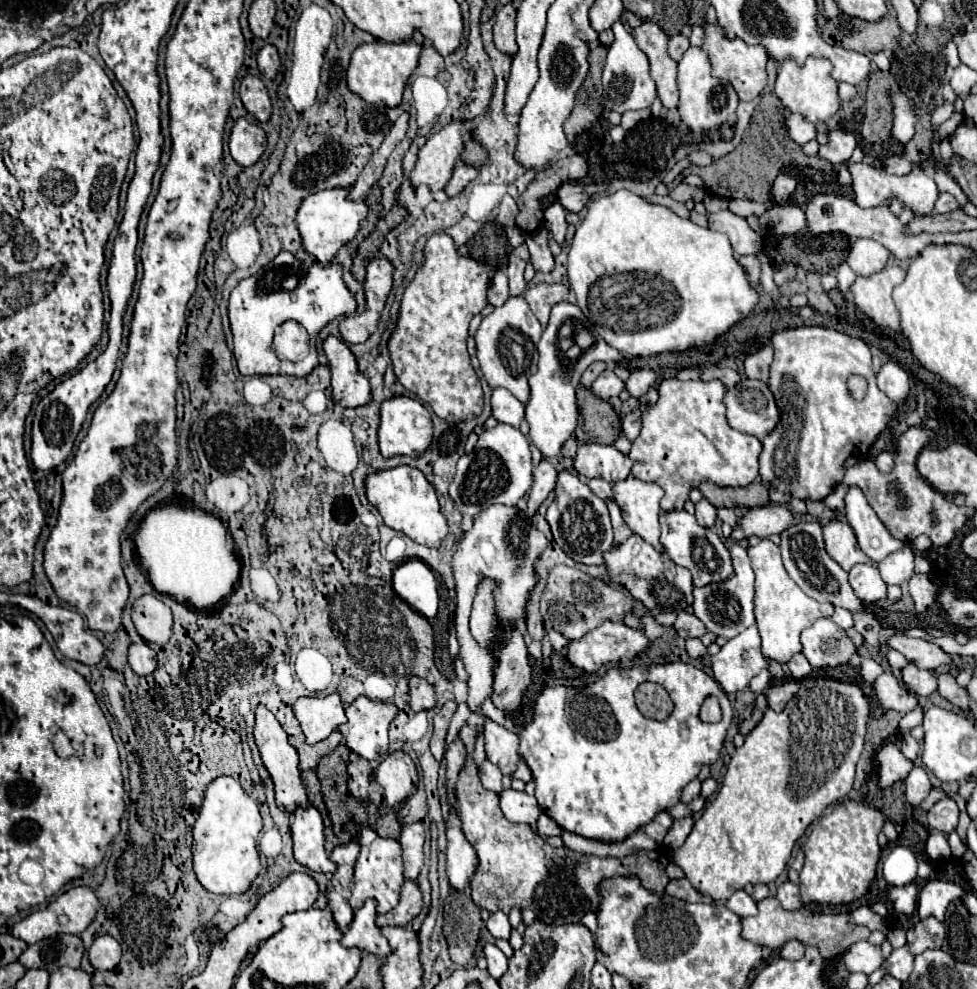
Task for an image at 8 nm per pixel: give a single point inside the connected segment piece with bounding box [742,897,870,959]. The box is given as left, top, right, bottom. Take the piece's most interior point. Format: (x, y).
(831, 934)

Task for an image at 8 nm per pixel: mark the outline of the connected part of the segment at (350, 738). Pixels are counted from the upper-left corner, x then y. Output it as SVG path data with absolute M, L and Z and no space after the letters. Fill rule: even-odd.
M358 697L354 703L346 707L346 717L348 723L340 725L338 731L344 735L346 745L350 751L364 759L378 759L388 751L388 725L398 713L398 707L392 703L382 703L382 701L372 701L368 697Z

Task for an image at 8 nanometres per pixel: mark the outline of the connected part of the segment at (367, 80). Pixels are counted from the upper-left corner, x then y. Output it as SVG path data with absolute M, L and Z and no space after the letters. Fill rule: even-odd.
M416 31L410 41L402 41L402 43L372 41L372 43L358 45L348 65L348 75L346 75L348 89L372 105L384 105L384 107L400 105L404 83L418 65L422 43L424 43L424 37Z

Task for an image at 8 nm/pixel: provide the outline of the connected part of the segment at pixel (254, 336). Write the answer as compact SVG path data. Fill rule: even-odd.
M272 261L264 271L242 279L234 291L230 293L228 301L228 317L230 317L230 327L234 335L234 357L238 371L248 377L248 375L292 375L292 377L306 377L316 365L316 335L318 331L332 319L350 315L356 311L356 301L346 289L342 281L342 267L336 263L314 263L308 269L302 269L300 281L296 289L286 291L280 287L280 281L284 277L284 261ZM284 321L298 321L300 325L306 327L310 335L310 353L298 361L280 361L272 349L272 337L276 333L276 327L280 327Z

